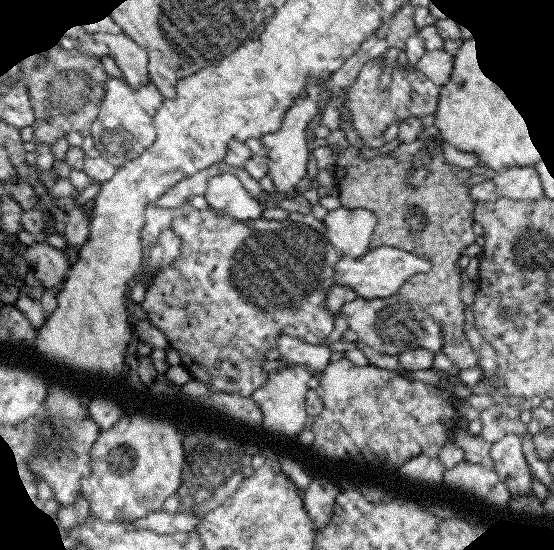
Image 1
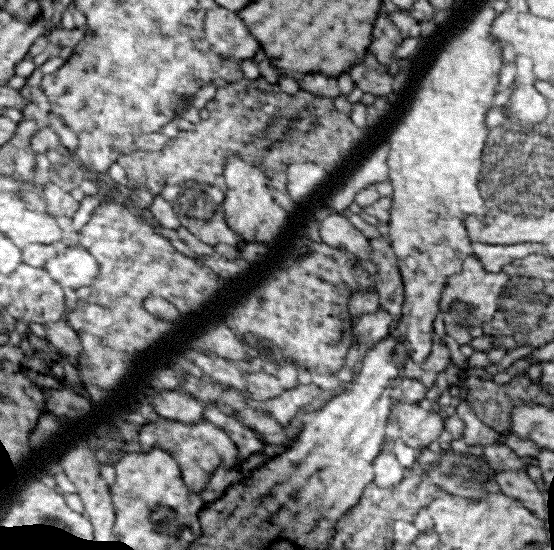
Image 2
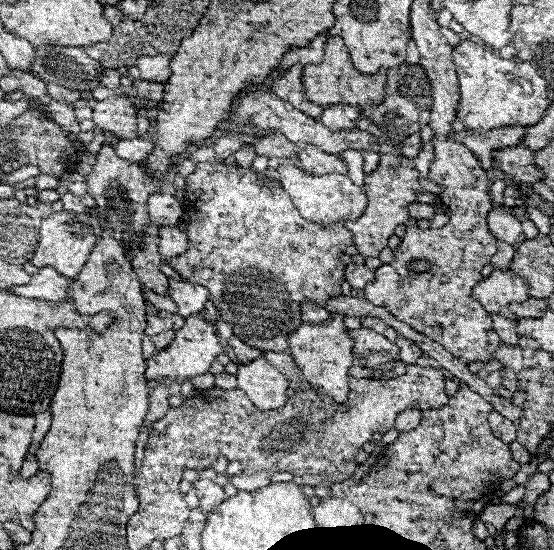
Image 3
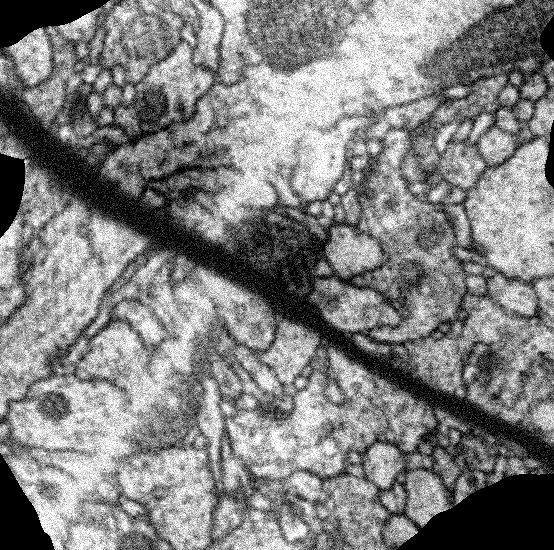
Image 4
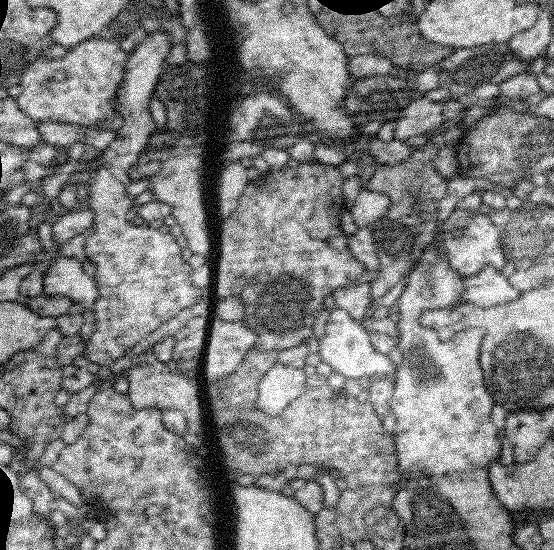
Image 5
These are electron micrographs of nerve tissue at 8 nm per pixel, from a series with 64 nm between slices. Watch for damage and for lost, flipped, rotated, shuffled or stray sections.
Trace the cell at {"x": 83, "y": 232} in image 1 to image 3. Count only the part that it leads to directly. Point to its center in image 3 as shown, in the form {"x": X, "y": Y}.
{"x": 136, "y": 151}

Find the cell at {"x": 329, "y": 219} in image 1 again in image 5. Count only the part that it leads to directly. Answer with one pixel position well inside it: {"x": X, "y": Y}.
{"x": 280, "y": 386}

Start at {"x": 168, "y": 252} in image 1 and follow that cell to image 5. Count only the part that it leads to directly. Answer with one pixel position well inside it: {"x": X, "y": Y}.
{"x": 362, "y": 245}

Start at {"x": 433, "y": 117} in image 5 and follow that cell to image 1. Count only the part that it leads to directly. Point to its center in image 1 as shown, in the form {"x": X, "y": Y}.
{"x": 46, "y": 265}

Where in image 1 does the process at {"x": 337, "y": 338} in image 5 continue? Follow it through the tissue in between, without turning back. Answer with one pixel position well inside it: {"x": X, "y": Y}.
{"x": 288, "y": 149}

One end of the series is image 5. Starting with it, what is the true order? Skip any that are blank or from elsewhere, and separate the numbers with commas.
5, 3, 2, 4, 1

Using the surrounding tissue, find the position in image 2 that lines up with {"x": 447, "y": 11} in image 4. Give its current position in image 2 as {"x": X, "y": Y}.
{"x": 476, "y": 31}

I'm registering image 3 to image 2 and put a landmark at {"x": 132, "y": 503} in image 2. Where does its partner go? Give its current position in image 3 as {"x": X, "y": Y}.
{"x": 393, "y": 24}

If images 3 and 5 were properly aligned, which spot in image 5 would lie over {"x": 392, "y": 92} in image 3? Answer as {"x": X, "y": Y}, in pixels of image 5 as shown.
{"x": 199, "y": 90}

